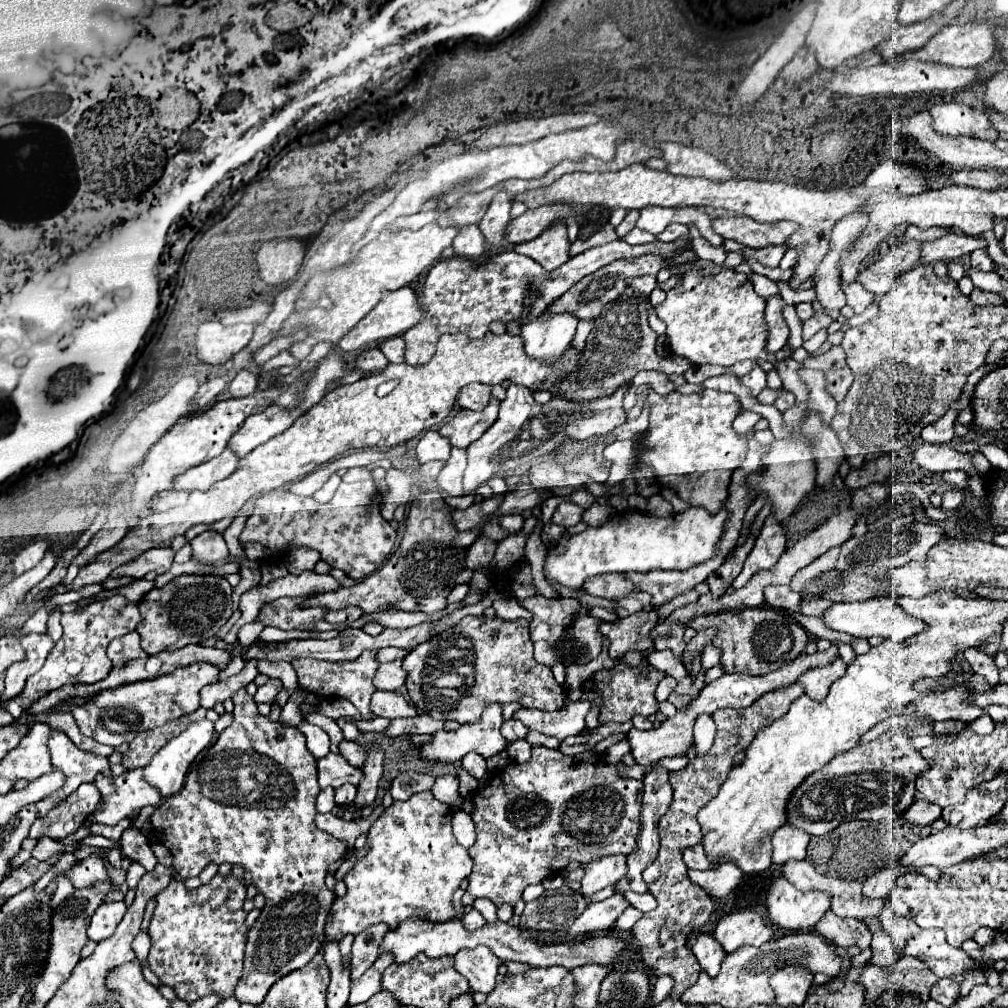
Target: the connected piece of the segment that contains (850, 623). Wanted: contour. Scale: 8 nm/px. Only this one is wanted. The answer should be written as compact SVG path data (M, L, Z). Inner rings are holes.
M879 596L879 598L869 598L863 602L835 602L829 606L823 614L823 622L827 628L851 634L855 638L871 638L871 636L881 636L881 638L895 638L895 640L905 640L919 632L921 620L913 620L907 616L899 604L895 602L893 596Z

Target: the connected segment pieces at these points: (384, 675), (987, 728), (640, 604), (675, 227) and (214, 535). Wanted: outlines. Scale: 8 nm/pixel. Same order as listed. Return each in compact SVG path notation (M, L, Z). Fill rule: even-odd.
M393 660L379 666L375 684L377 684L377 690L399 690L405 684L405 678L407 678L407 672L403 668L403 662Z
M983 714L983 716L979 716L977 720L969 722L969 728L971 728L973 732L977 732L977 734L991 734L991 732L993 732L993 720L991 720L987 714Z
M637 592L637 596L625 596L625 600L619 600L615 612L619 618L625 618L625 616L631 616L631 614L643 610L649 604L651 604L651 594Z
M669 224L665 228L665 232L661 232L657 236L657 240L661 240L661 242L675 242L677 238L681 238L685 234L689 234L689 228L687 226L683 226L683 224Z
M203 532L191 540L193 558L203 564L215 564L219 560L225 560L229 556L227 544L219 532Z

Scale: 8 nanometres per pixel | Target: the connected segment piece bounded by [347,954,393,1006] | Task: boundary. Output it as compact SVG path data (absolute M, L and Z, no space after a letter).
M385 954L385 956L379 956L373 966L357 980L351 982L351 996L347 1000L347 1006L353 1006L353 1004L359 1004L359 1002L365 1002L369 1000L375 992L381 990L381 972L383 968L387 968L389 964L393 964L393 956Z

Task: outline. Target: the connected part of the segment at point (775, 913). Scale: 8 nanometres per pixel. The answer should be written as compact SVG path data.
M777 878L767 896L771 920L781 928L807 930L831 910L829 892L801 892L787 878Z

